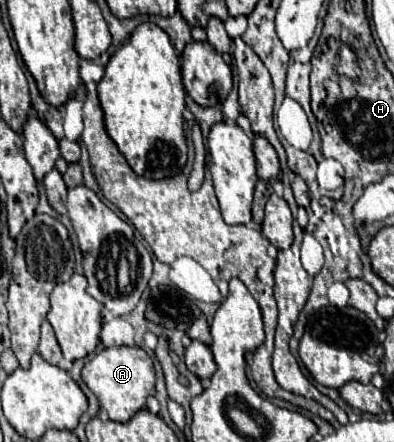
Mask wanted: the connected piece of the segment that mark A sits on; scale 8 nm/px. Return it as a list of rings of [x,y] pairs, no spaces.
[[[108,347],[100,351],[82,369],[82,381],[98,397],[100,407],[116,423],[126,423],[130,417],[146,407],[146,399],[156,393],[156,371],[152,359],[140,347]]]

